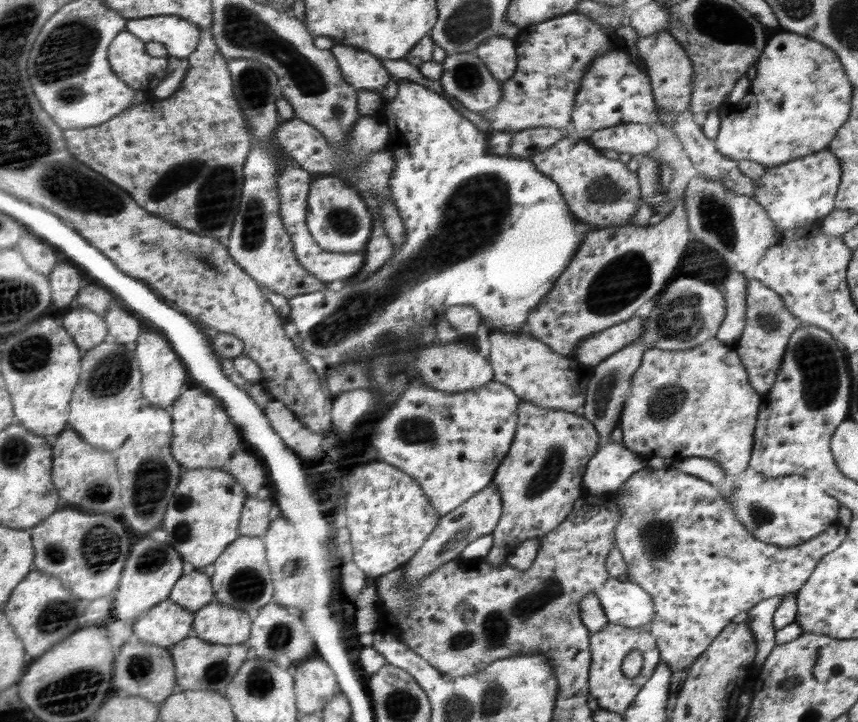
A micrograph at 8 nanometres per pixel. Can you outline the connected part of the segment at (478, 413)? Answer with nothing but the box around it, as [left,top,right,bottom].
[372,380,520,517]

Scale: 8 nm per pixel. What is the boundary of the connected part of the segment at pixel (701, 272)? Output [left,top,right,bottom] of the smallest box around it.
[682,239,730,288]

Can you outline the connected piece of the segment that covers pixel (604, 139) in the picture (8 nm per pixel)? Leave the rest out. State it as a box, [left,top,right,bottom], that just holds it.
[586,124,658,158]

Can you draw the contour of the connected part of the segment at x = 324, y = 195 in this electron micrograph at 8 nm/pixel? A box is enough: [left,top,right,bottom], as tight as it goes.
[305,173,374,251]

